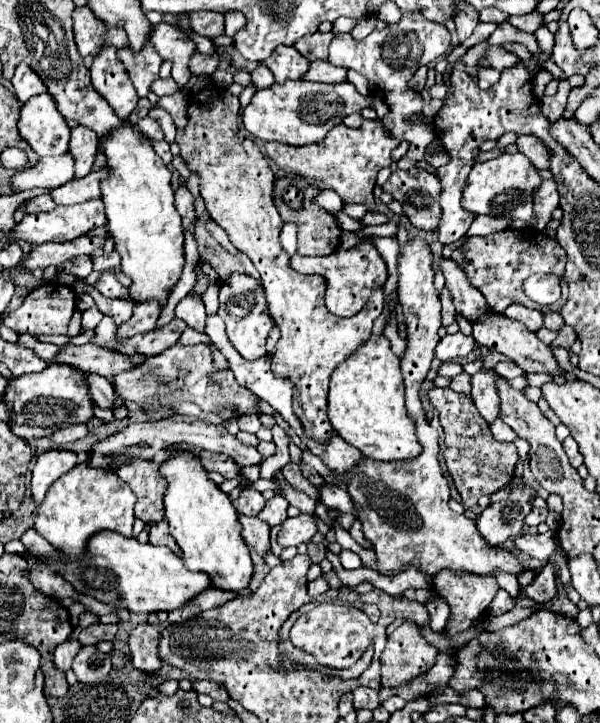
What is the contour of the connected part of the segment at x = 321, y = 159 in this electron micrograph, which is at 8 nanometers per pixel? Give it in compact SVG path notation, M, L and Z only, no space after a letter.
M365 120L360 128L346 128L344 124L332 128L320 144L286 150L284 144L266 142L264 148L268 158L274 160L280 170L318 180L320 186L328 186L330 190L334 190L346 204L362 204L368 212L376 212L376 198L372 194L376 186L376 174L384 166L390 166L392 152L398 144L400 142L386 132L382 120Z

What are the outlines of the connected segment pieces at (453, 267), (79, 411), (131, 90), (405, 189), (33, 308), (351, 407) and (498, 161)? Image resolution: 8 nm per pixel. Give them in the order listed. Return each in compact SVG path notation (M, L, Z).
M440 256L438 258L438 270L446 278L446 288L450 290L450 294L454 298L456 312L460 312L464 318L474 322L478 316L478 310L486 308L486 300L480 294L480 290L476 290L476 286L472 286L466 272L452 258Z
M48 364L38 374L24 374L12 378L4 394L10 410L10 426L16 436L24 440L52 436L54 430L72 424L86 424L94 418L94 400L88 388L88 372L68 364Z
M102 50L94 58L90 74L92 74L92 86L96 88L96 92L106 102L110 102L118 118L126 120L138 104L138 94L128 78L128 72L124 70L124 64L118 60L116 52Z
M424 168L396 170L382 190L390 192L404 206L404 214L416 228L436 230L440 226L442 182L434 172Z
M48 282L48 284L42 284L42 286L34 288L24 298L20 308L6 314L2 318L2 322L8 328L12 328L16 334L32 334L32 336L66 334L68 332L68 322L74 314L74 308L76 308L76 294L72 292L72 288L64 286L64 284L58 284L58 282Z
M372 334L346 362L332 372L328 418L332 428L368 458L410 460L420 454L414 422L404 408L400 358L392 352L390 340L384 334Z
M516 152L516 154L502 154L494 160L474 164L466 188L464 188L464 202L462 206L472 214L490 214L496 218L510 218L510 220L524 220L528 226L534 226L538 218L534 216L534 190L542 184L542 176L532 166L530 158Z

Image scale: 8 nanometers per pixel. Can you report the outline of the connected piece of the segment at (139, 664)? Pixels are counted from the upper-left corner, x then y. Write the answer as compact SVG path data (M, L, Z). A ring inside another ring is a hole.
M140 624L130 632L130 652L132 652L132 664L134 668L154 674L162 668L164 662L160 662L158 656L158 642L160 632L156 626Z

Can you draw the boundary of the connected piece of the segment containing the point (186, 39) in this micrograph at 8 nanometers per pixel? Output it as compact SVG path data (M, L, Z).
M160 22L152 30L152 44L164 60L172 60L172 78L184 86L190 78L190 56L196 52L190 32L168 22Z

